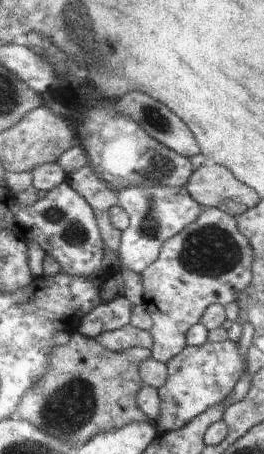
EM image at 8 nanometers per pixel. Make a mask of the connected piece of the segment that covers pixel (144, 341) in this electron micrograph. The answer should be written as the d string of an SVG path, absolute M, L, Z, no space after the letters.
M130 323L121 327L121 329L101 333L95 339L103 349L109 349L109 351L123 351L123 349L131 349L133 347L141 347L149 349L149 351L153 349L151 333L133 327Z

